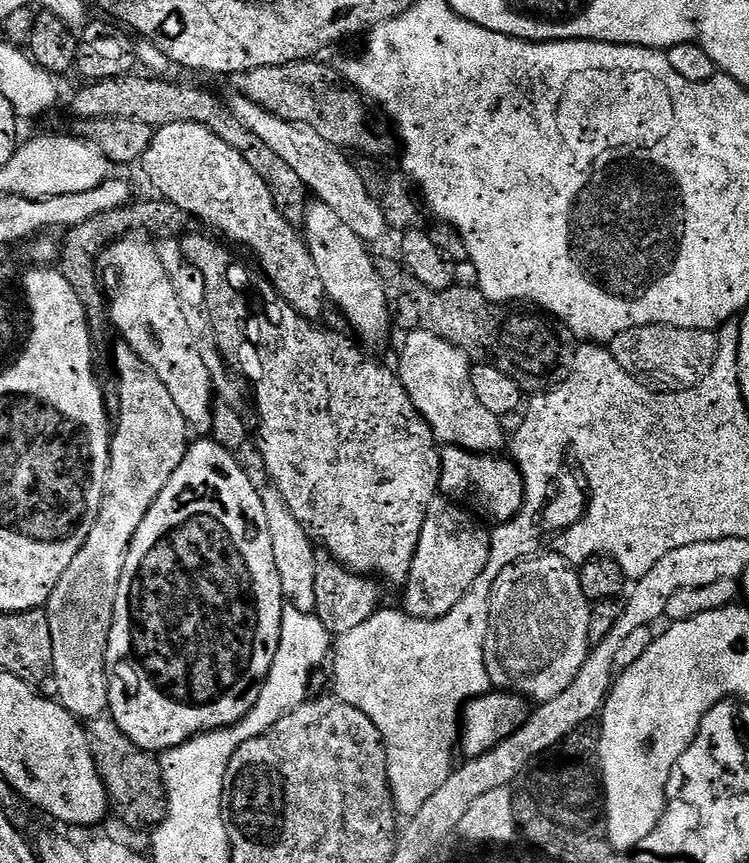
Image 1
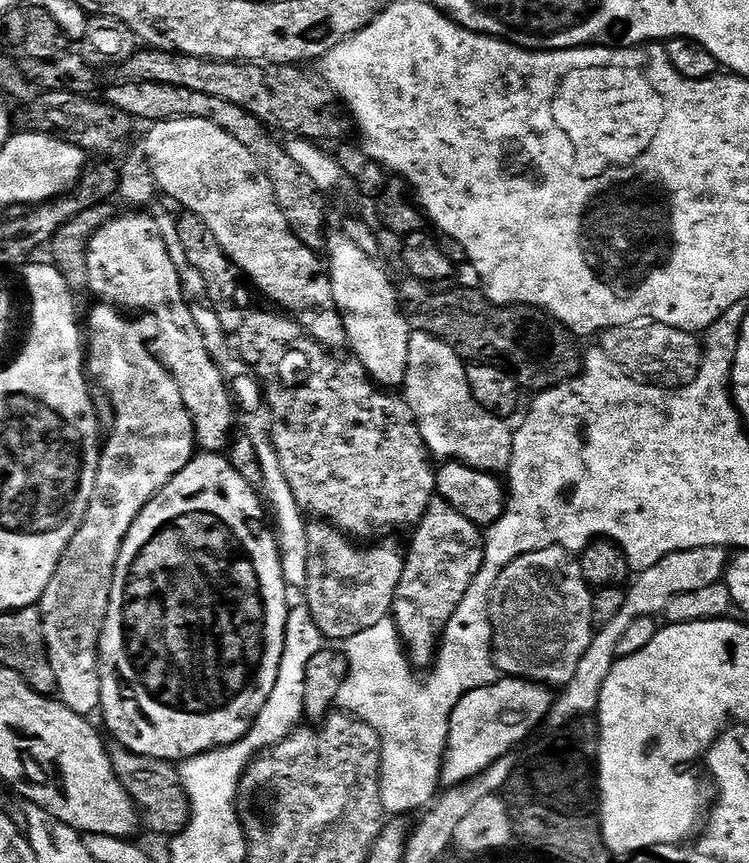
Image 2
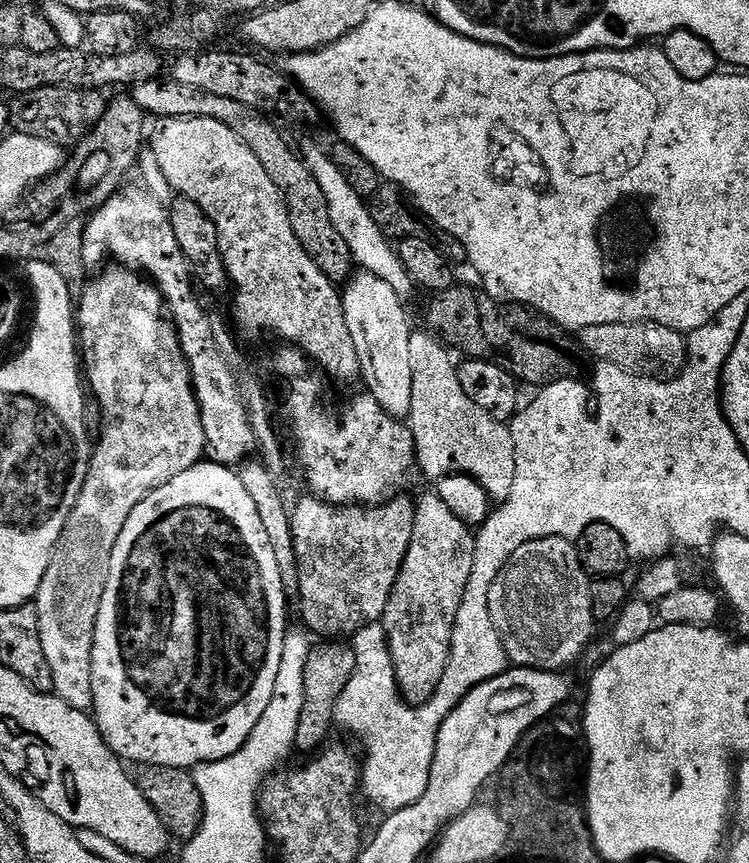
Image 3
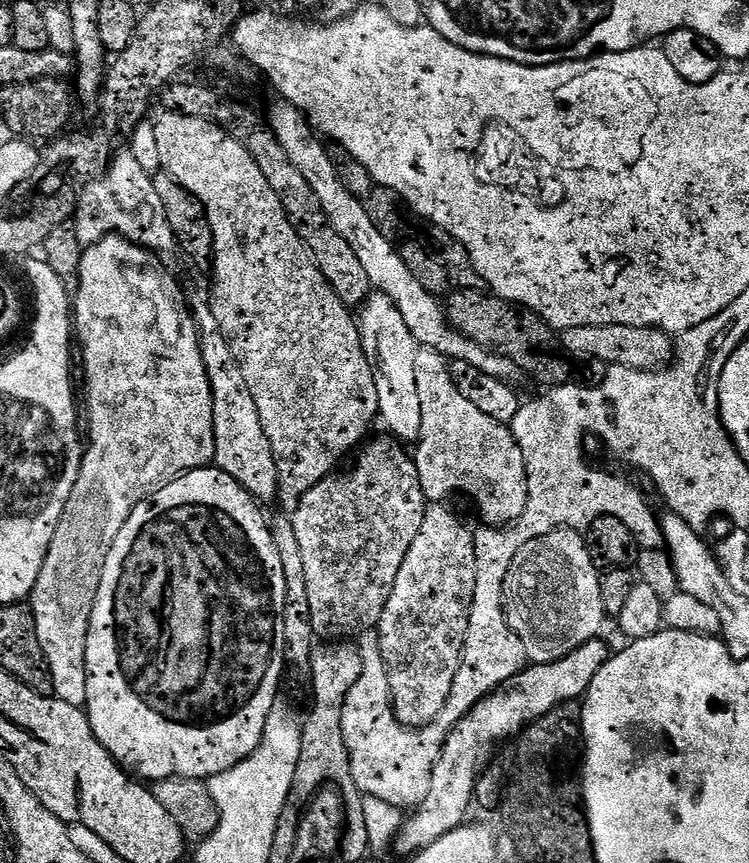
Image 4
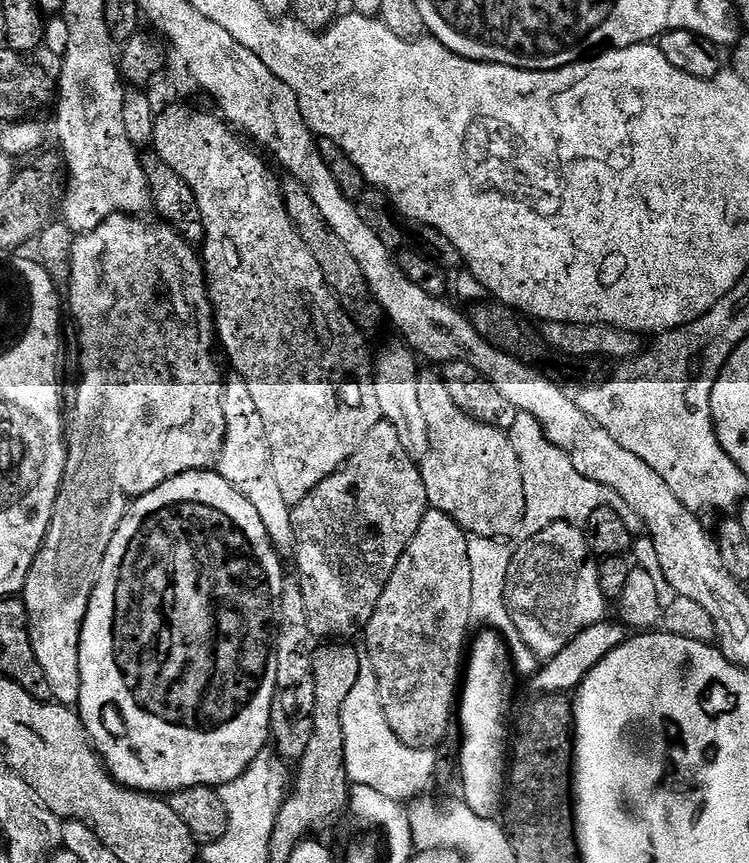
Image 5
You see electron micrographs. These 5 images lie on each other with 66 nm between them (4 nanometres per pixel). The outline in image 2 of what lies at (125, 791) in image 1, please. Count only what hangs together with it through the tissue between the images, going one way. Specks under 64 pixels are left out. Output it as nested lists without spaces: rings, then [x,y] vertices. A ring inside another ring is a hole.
[[[119,746],[113,747],[110,755],[114,774],[118,774],[122,786],[126,786],[130,798],[136,804],[143,827],[152,832],[161,832],[165,838],[181,832],[188,824],[190,805],[177,765],[167,760],[134,754]]]

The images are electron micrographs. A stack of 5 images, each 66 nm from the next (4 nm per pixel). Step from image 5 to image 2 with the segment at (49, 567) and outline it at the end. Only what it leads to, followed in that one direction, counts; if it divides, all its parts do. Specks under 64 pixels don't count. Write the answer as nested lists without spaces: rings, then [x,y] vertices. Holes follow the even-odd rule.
[[[103,302],[95,306],[97,308],[88,316],[88,324],[86,320],[86,368],[91,379],[104,387],[116,417],[112,420],[112,433],[109,436],[107,433],[102,444],[98,478],[94,478],[94,498],[90,498],[86,518],[82,526],[78,526],[70,546],[66,546],[58,562],[58,570],[54,570],[54,578],[50,578],[50,586],[46,586],[46,594],[42,594],[38,605],[50,666],[54,666],[54,678],[58,678],[58,699],[74,710],[74,714],[87,717],[100,710],[100,639],[106,622],[106,610],[110,610],[110,590],[122,542],[141,510],[198,452],[192,412],[186,410],[186,402],[182,402],[178,382],[174,382],[164,363],[152,355],[146,336],[128,321],[131,319],[121,309]]]

